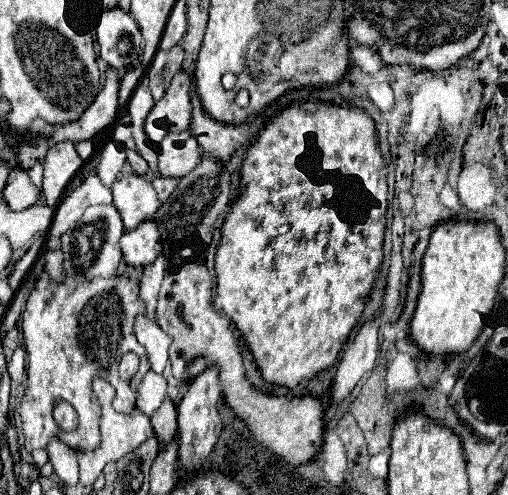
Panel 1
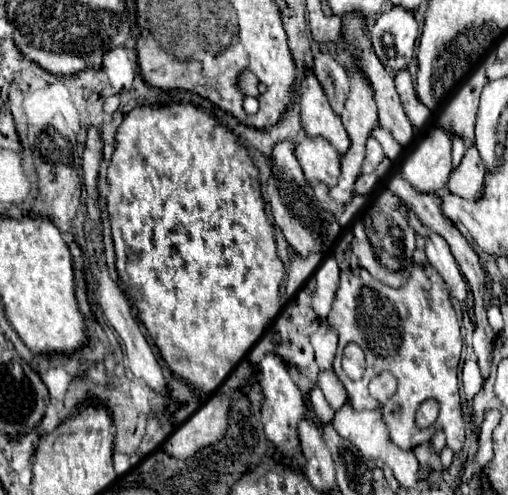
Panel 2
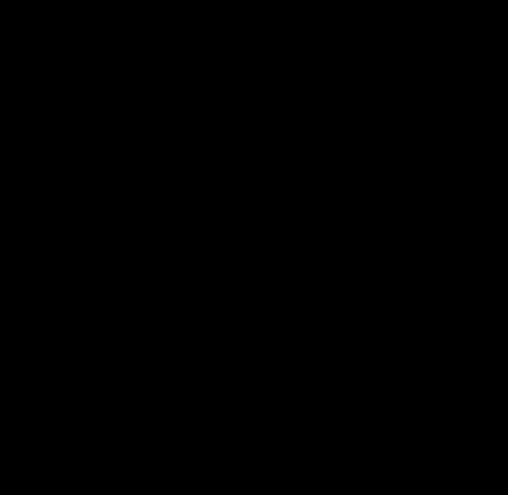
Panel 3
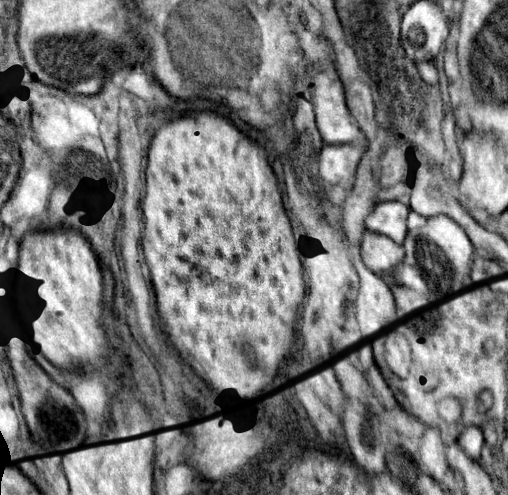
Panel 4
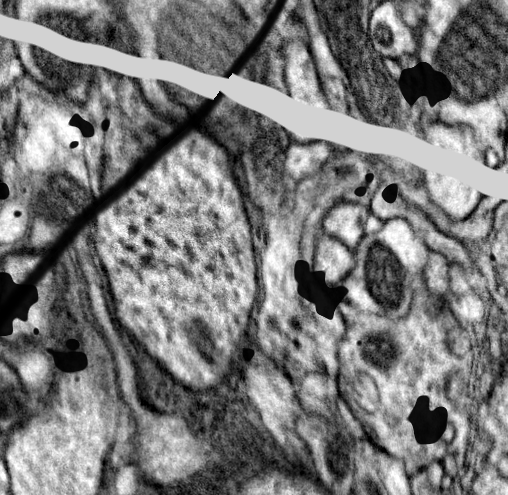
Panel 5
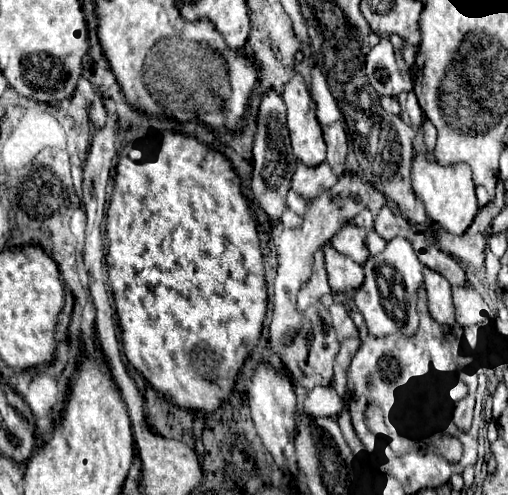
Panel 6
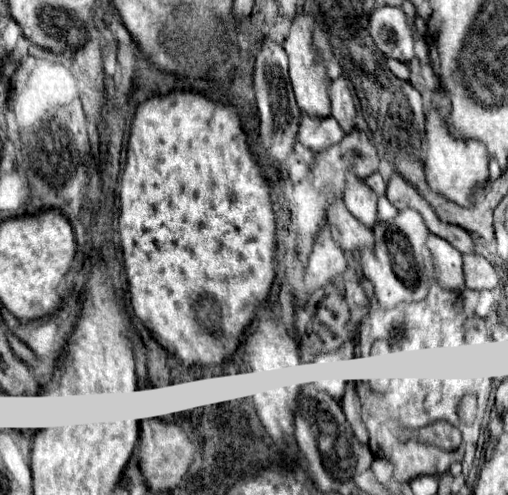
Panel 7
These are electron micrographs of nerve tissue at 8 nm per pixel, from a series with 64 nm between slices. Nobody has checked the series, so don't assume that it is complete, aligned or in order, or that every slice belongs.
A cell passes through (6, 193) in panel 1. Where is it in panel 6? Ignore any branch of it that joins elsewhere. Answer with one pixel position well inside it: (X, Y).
(471, 247)

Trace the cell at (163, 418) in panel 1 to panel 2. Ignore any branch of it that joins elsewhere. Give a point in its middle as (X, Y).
(324, 414)

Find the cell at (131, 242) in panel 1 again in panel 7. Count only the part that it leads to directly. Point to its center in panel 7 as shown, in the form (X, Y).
(350, 233)

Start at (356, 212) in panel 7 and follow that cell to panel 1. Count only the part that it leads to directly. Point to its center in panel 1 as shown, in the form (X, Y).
(134, 198)

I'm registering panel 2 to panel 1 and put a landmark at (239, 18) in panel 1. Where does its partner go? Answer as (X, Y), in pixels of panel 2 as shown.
(247, 24)

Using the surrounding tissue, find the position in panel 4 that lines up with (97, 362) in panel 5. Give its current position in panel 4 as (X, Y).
(146, 383)

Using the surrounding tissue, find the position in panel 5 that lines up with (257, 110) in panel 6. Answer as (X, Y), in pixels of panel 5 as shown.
(254, 64)

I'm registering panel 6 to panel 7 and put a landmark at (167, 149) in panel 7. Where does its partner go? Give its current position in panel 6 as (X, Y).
(157, 187)

